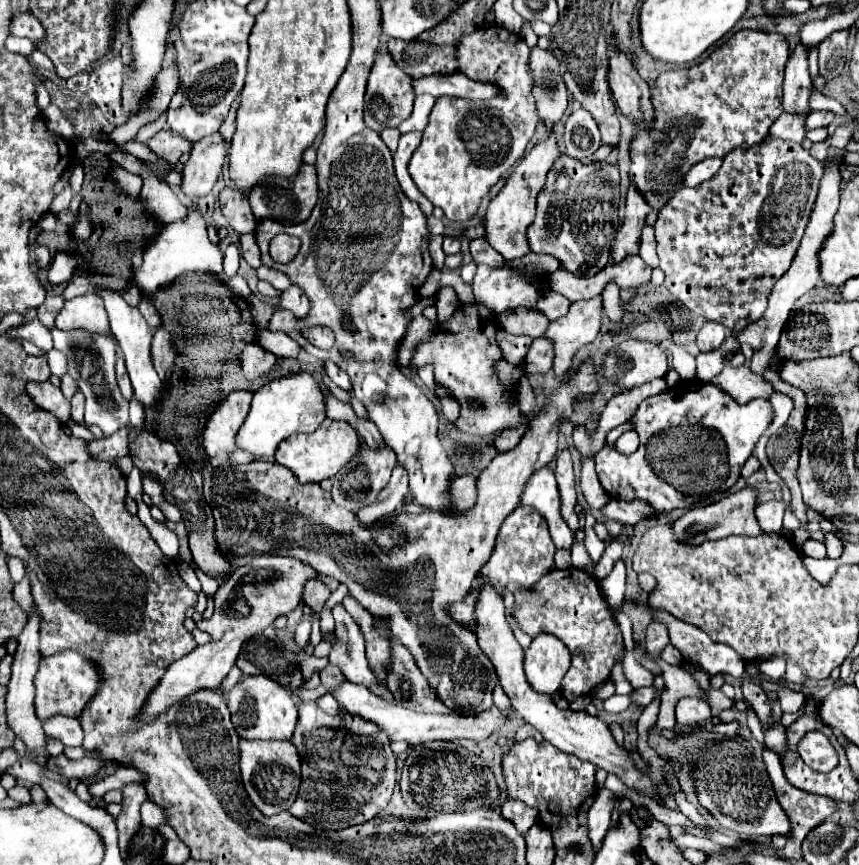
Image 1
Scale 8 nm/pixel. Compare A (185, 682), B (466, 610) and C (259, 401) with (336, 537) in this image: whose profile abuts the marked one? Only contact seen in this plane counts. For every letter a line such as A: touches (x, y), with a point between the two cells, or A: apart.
A: touches (279, 555)
B: touches (458, 601)
C: touches (265, 459)

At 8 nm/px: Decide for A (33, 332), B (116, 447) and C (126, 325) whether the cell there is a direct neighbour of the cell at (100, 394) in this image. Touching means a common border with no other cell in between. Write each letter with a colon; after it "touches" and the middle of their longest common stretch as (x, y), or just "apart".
A: touches (51, 337)
B: touches (117, 431)
C: touches (116, 342)

